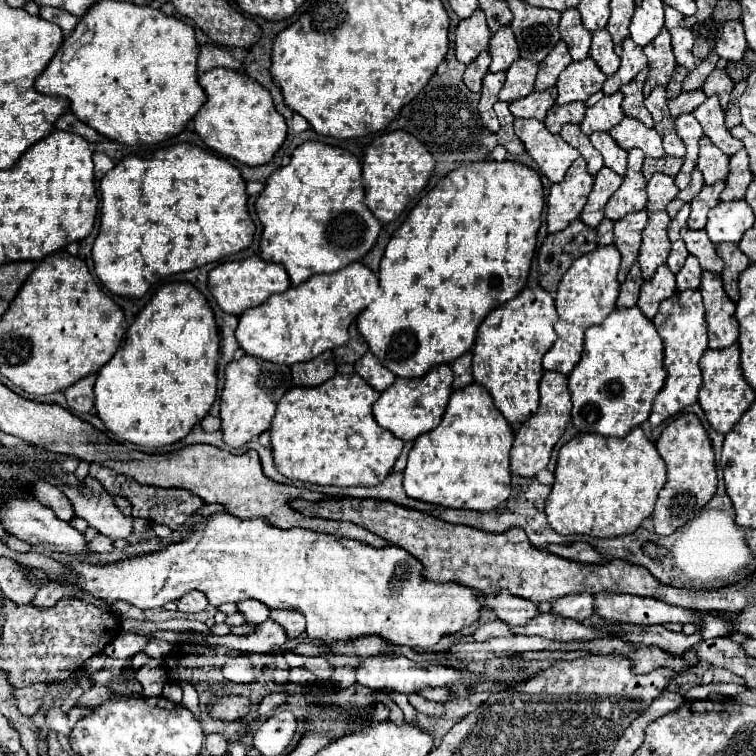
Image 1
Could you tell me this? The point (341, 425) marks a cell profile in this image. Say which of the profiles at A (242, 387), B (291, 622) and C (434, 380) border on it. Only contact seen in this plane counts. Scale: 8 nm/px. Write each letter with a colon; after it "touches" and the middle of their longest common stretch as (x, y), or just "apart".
A: touches (275, 407)
B: apart
C: touches (379, 424)

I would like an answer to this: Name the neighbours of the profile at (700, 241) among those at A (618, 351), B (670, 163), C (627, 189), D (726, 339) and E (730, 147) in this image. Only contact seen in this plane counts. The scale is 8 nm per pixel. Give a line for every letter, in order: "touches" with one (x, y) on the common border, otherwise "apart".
A: apart
B: apart
C: apart
D: touches (711, 271)
E: apart

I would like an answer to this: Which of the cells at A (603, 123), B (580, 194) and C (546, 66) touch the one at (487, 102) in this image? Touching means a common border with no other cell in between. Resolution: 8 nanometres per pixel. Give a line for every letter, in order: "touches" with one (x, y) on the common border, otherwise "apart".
A: apart
B: apart
C: apart

